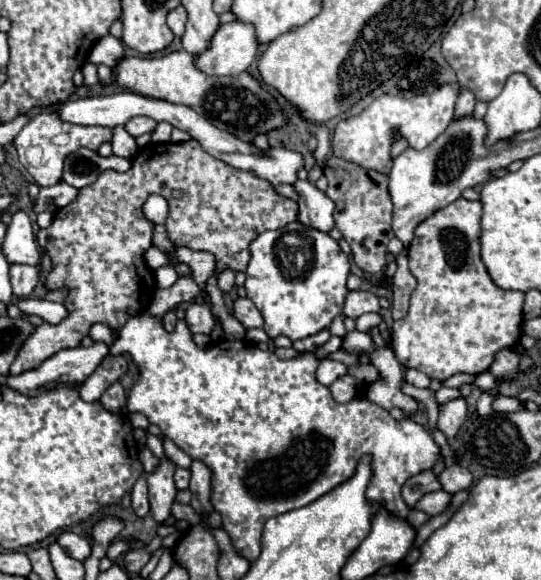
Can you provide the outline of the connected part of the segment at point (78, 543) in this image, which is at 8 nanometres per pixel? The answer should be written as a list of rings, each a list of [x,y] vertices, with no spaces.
[[[68,531],[60,533],[58,543],[72,559],[78,559],[78,561],[86,561],[88,555],[92,553],[92,547],[90,547],[88,539],[84,539],[80,535],[74,535],[74,533],[68,533]]]

